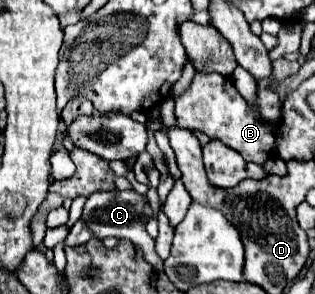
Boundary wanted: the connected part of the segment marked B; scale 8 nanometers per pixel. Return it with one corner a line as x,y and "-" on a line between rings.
279,58
273,64
272,75
259,82
259,108
249,108
249,104
241,98
241,94
235,90
233,82
221,74
195,74
193,84
187,94
175,98
175,116
179,128
189,130
201,130
209,138
217,138
229,148
237,150
245,160
263,164
267,158
273,156
273,142
275,136
271,132
271,125
281,122
282,102
274,88
275,81
281,81
299,70
297,62
289,62
285,58

